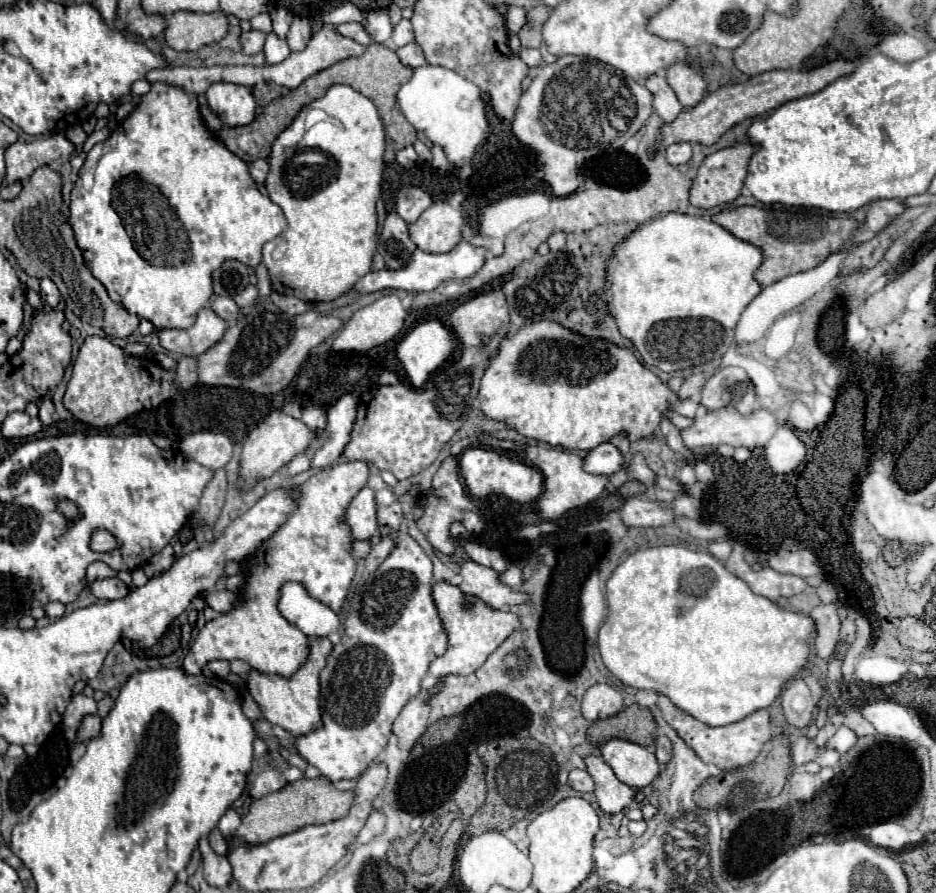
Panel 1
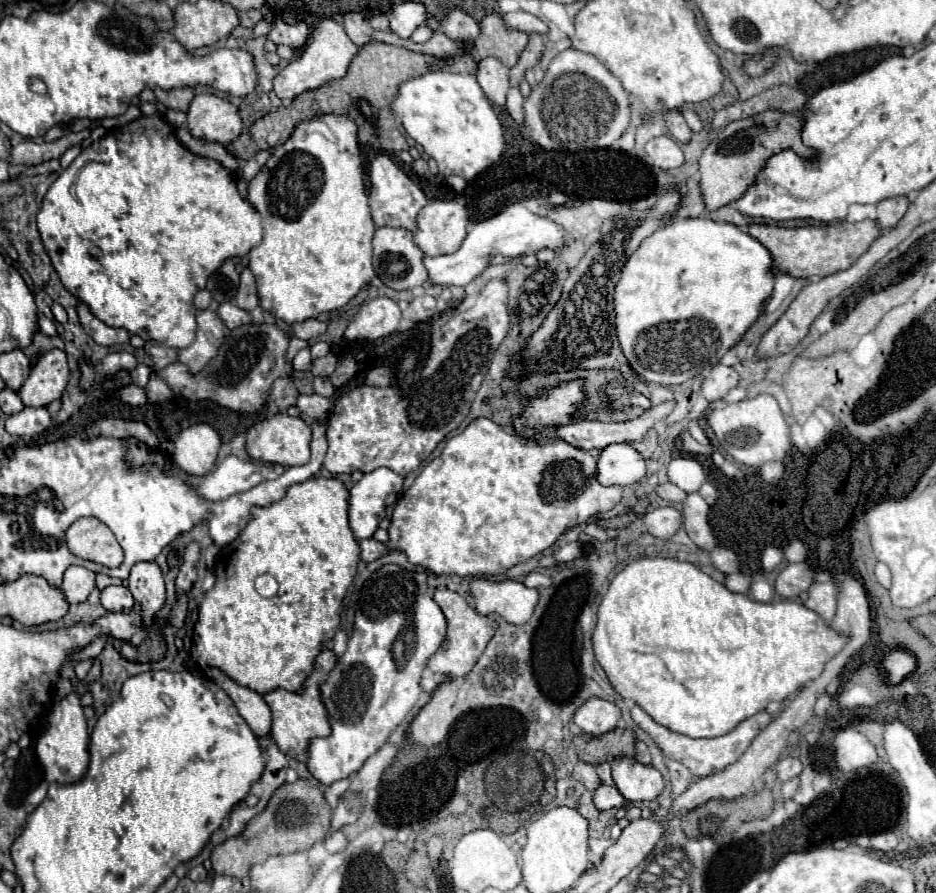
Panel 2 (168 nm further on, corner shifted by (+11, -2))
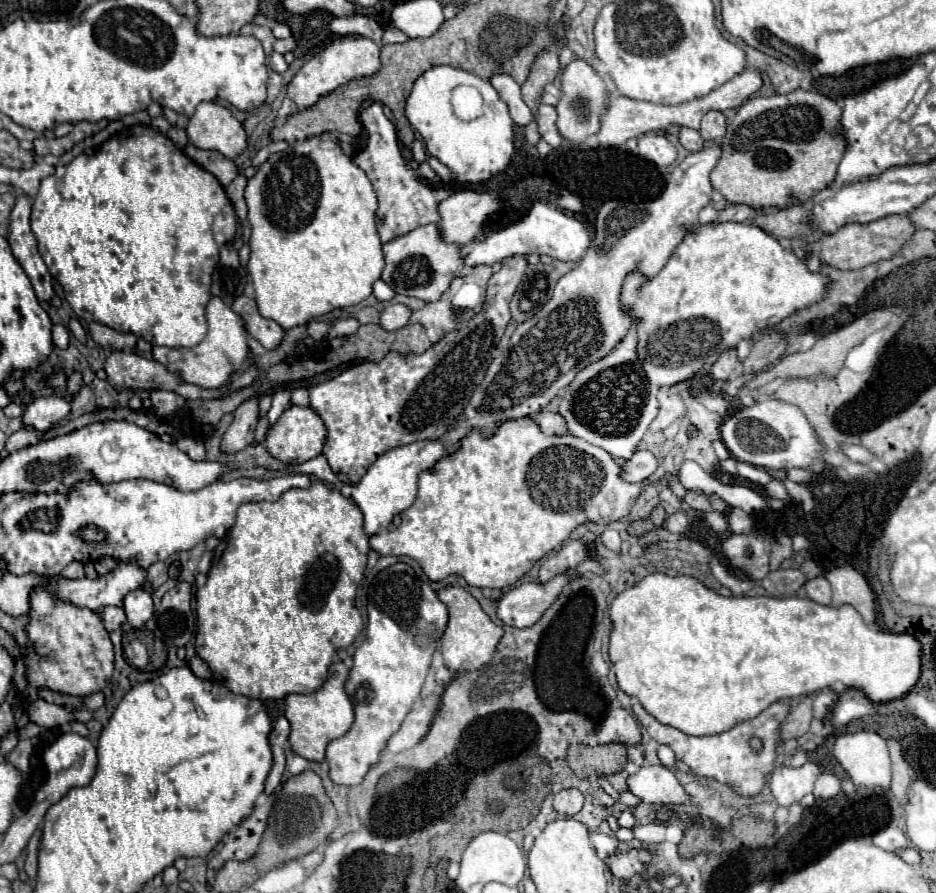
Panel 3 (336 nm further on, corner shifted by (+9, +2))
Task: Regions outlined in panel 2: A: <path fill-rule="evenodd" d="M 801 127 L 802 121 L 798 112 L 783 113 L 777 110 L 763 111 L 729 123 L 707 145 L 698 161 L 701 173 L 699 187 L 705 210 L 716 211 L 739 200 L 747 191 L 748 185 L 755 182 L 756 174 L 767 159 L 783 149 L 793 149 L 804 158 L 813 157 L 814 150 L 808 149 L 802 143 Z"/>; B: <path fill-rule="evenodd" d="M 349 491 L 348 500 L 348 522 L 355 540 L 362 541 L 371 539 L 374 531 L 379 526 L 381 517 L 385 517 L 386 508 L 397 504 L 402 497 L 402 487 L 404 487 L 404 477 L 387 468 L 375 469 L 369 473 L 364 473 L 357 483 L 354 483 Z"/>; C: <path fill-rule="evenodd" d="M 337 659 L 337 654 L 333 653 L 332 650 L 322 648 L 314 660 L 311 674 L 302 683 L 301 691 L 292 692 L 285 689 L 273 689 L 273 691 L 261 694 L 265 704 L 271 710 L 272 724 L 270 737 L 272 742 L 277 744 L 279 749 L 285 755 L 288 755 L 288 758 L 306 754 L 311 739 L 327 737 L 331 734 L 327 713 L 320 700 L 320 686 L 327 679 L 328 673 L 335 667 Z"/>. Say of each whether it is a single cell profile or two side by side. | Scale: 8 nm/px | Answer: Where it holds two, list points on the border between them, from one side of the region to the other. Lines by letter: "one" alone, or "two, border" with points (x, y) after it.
A: one
B: one
C: one

